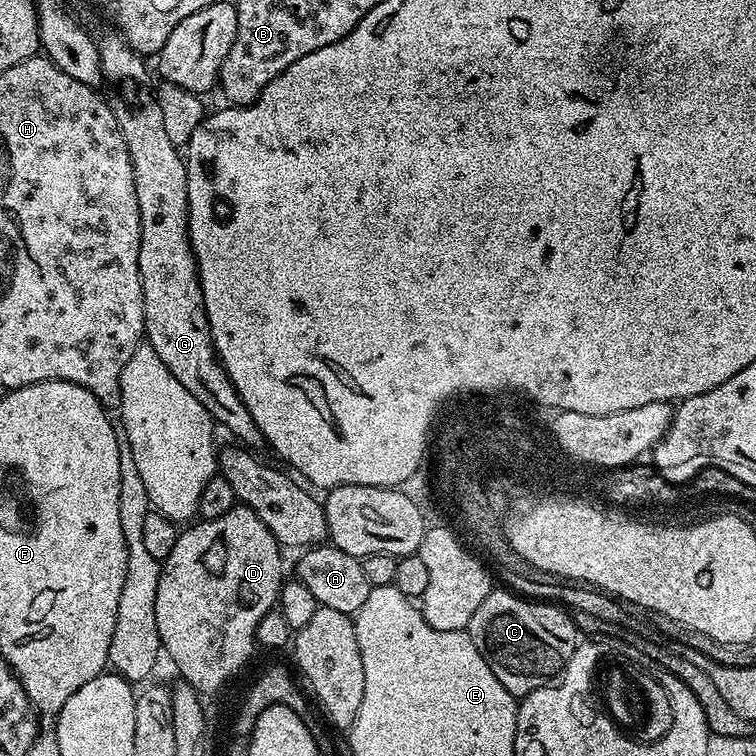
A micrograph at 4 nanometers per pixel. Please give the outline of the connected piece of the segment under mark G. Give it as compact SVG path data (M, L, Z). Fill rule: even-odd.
M111 30L104 37L96 40L100 65L104 75L106 88L112 91L107 97L112 107L114 118L118 122L118 130L126 142L126 150L130 154L130 162L134 170L134 194L138 194L138 214L140 215L140 249L138 250L138 270L144 295L144 334L146 343L154 346L158 358L166 362L170 374L206 406L213 421L221 429L224 428L232 436L237 436L241 445L252 450L265 447L266 441L261 434L250 410L242 402L234 382L226 374L216 347L210 334L210 326L204 309L200 271L196 269L196 255L192 253L192 242L188 237L188 166L181 149L170 142L170 134L166 134L166 122L162 122L162 106L158 99L158 88L152 85L152 76L148 73L145 57L140 56L124 40L119 31Z

